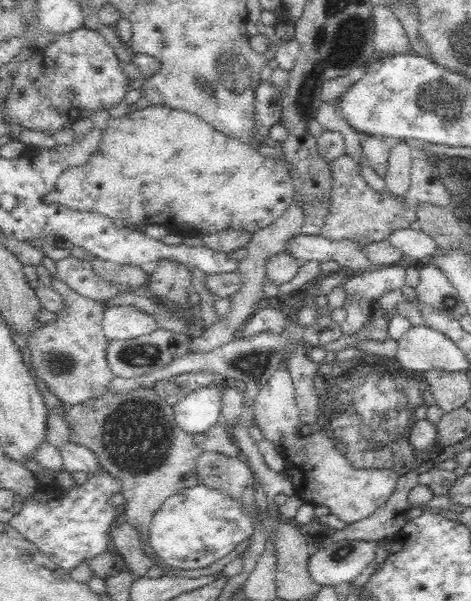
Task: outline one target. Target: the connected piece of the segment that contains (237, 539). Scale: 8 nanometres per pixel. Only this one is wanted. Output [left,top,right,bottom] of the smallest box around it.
[149,484,254,569]

